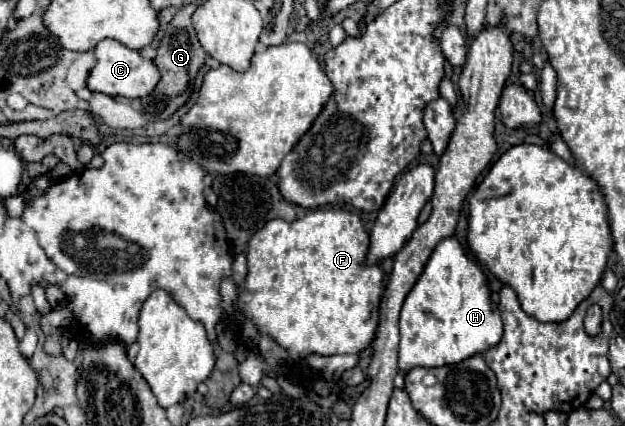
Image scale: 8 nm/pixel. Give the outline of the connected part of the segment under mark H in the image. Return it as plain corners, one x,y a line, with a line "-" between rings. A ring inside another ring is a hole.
455,236
441,240
433,250
421,278
405,298
399,328
401,344
395,388
403,388
403,376
409,368
459,364
501,342
503,322
497,304
491,300
489,278
483,268
471,260
471,256
467,256
465,248

